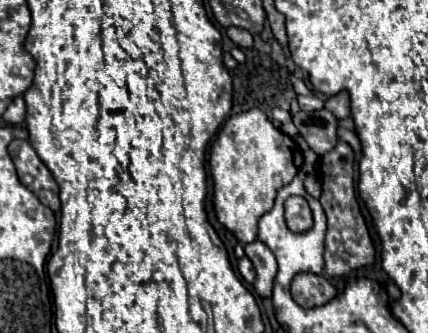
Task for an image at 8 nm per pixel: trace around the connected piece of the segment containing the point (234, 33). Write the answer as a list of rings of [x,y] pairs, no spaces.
[[[232,26],[232,28],[226,30],[226,34],[228,34],[228,38],[230,38],[236,46],[240,46],[240,48],[250,48],[250,46],[252,46],[252,34],[250,34],[248,30],[242,30],[242,28]]]

